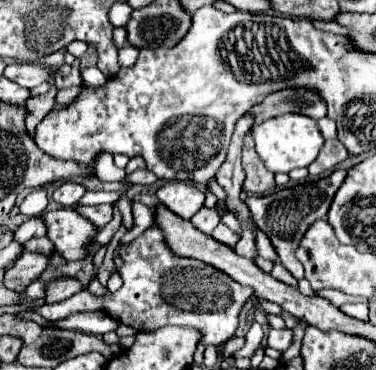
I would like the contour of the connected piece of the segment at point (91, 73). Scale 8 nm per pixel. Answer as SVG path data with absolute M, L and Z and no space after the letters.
M88 67L82 71L82 83L92 85L92 87L100 87L106 83L106 75L98 69L98 67Z

